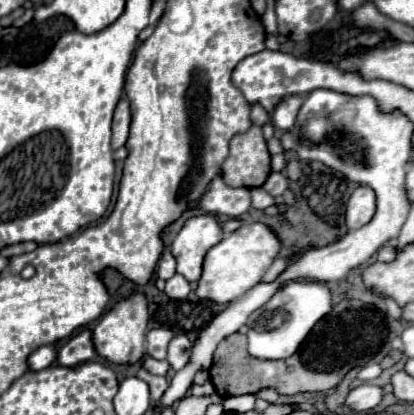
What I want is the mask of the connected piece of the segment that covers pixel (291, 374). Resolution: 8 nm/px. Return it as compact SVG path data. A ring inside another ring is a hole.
M344 299L338 305L334 305L334 309L320 323L316 323L316 329L310 331L300 351L288 359L260 361L250 357L246 351L246 335L242 333L234 333L222 339L214 353L214 363L210 367L210 381L216 393L222 397L258 393L264 387L272 387L280 395L326 391L336 387L350 369L366 365L382 349L386 337L388 337L388 325L380 309L366 305L362 301Z

